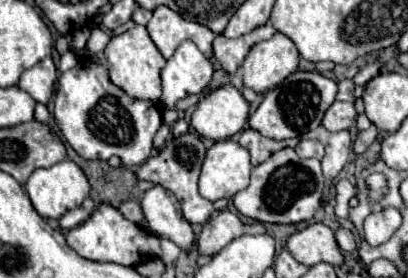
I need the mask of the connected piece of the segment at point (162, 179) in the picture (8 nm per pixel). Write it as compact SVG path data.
M189 131L187 135L181 135L179 139L171 139L161 151L159 151L159 157L155 159L147 159L139 169L135 169L135 175L137 179L145 179L145 181L153 181L157 185L163 185L165 189L173 191L175 197L179 199L181 203L181 209L183 209L183 217L191 223L191 225L203 225L211 213L213 213L213 203L203 199L197 191L197 179L199 179L199 169L201 169L201 163L205 159L205 145L201 141L201 137L193 131Z

